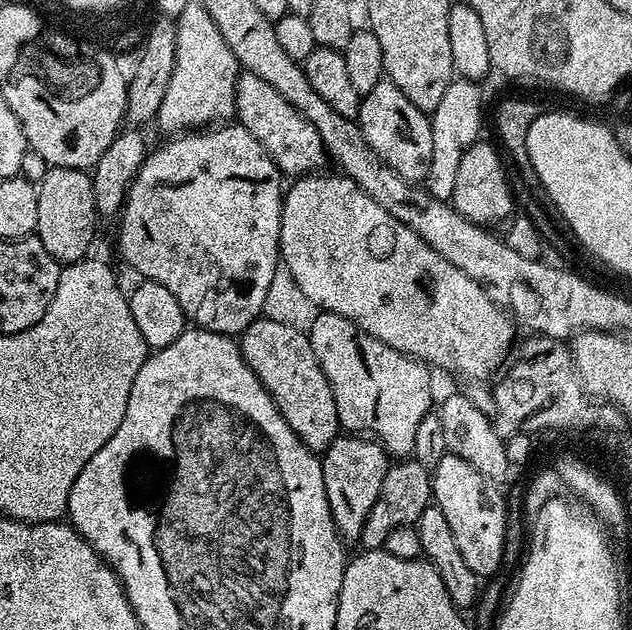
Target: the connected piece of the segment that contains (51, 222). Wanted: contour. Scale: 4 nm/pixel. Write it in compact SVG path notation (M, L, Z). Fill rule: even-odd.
M47 167L44 178L37 185L38 201L36 202L36 235L44 244L52 258L63 265L75 264L83 259L94 240L94 223L100 220L96 198L92 194L91 173L80 168L51 168Z

